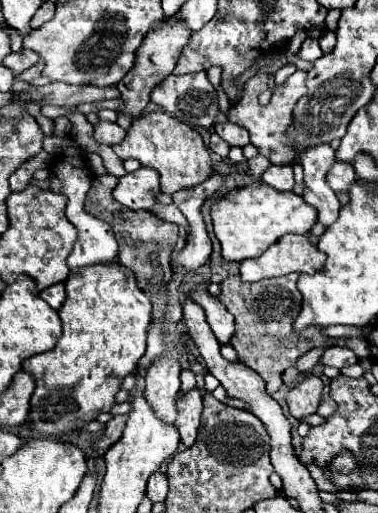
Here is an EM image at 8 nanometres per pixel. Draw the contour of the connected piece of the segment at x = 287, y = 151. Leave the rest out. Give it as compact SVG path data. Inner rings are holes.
M296 71L294 75L290 75L286 79L284 85L276 85L270 105L260 105L258 98L260 93L268 88L268 78L268 74L259 73L246 82L241 99L230 109L228 119L232 123L244 127L250 133L252 145L258 147L258 151L262 151L264 157L268 157L272 163L290 163L294 159L294 151L292 151L290 143L284 139L284 133L288 129L288 123L292 121L292 107L306 91L306 85L304 85L306 71Z

